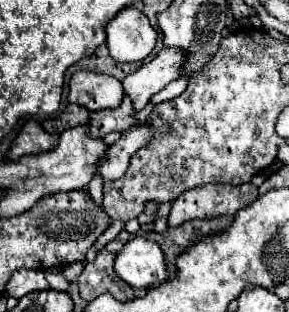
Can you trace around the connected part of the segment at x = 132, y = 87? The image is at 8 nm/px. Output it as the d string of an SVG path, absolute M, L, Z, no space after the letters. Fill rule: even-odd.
M164 47L150 63L128 75L122 85L124 91L132 97L134 109L144 109L152 95L162 91L168 83L176 81L180 77L184 61L188 61L188 55L182 49Z

